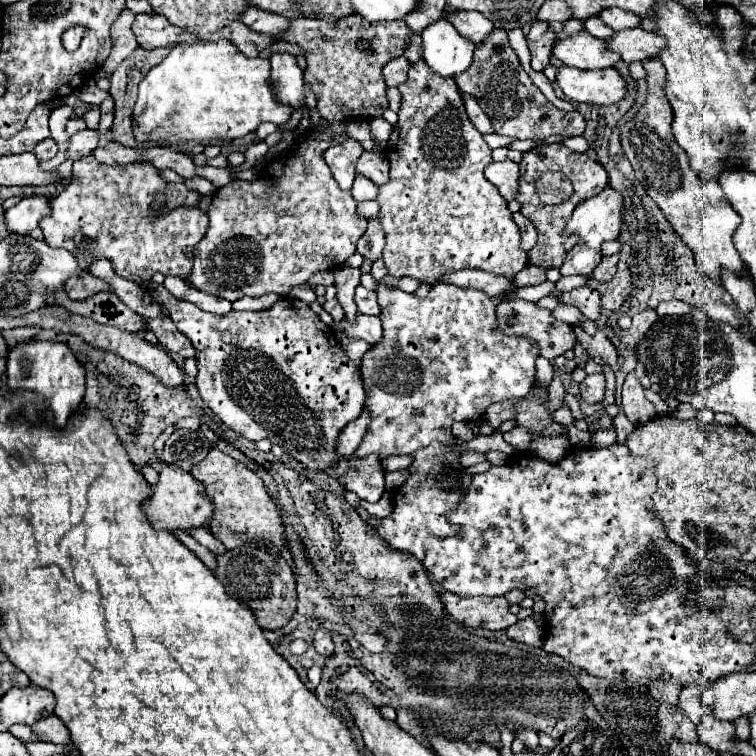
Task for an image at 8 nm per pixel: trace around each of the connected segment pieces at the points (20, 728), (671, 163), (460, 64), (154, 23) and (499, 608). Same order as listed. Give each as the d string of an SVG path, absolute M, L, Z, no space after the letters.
M15 724L14 727L10 727L10 731L12 731L18 739L22 739L22 741L40 741L38 735L34 733L34 729L32 729L30 725Z
M652 59L646 61L644 67L648 71L648 99L638 115L620 129L622 149L636 171L636 179L664 211L684 245L694 251L702 273L706 273L716 285L722 285L722 269L730 269L736 275L746 275L746 267L732 241L736 225L740 225L740 215L736 215L718 183L700 181L698 173L690 169L684 149L680 149L672 137L672 107L664 97L664 65L658 59Z
M444 17L428 25L420 37L424 59L434 73L454 77L470 67L476 45L472 45L472 41L466 37L460 37L460 33L456 33L456 29Z
M152 13L152 15L136 15L132 31L138 39L138 45L142 49L156 49L156 47L172 47L178 43L192 43L196 37L192 33L186 33L180 27L174 27L166 21L164 15Z
M446 589L440 591L440 601L444 609L466 627L484 627L490 631L502 631L514 625L518 619L510 613L508 601L504 597L456 597Z

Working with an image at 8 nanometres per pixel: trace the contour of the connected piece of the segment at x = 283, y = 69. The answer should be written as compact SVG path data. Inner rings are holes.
M272 53L272 85L280 101L300 109L304 103L304 81L298 61L290 53Z

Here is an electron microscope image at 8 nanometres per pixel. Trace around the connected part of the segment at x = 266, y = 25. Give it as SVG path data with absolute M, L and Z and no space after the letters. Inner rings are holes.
M256 7L246 9L246 13L242 15L242 23L258 33L272 35L272 37L282 35L290 25L290 21L286 17L280 17L276 13L268 13L268 11L256 9Z

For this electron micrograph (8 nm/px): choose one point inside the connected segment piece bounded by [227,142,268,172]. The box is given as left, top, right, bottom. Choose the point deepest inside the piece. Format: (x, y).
(254, 152)

